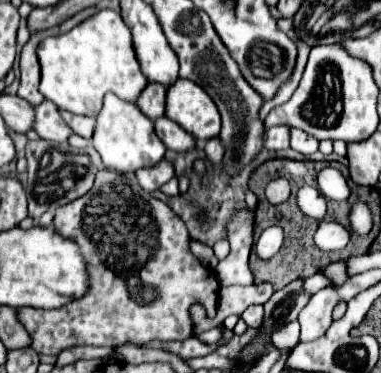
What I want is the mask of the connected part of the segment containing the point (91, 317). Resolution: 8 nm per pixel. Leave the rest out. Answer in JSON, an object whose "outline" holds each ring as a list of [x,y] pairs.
{"outline":[[[101,170],[95,178],[95,184],[93,188],[81,196],[79,200],[75,202],[69,202],[65,206],[59,206],[55,210],[55,218],[53,218],[53,228],[57,234],[63,234],[65,238],[71,238],[79,250],[83,252],[85,256],[85,262],[87,262],[87,274],[91,278],[91,288],[87,290],[87,294],[83,298],[77,298],[75,302],[69,302],[67,306],[61,306],[61,308],[55,308],[55,310],[43,310],[43,308],[29,308],[29,306],[23,306],[23,308],[17,308],[17,314],[19,314],[19,322],[23,322],[25,330],[31,334],[31,348],[37,352],[37,354],[53,354],[57,356],[61,350],[65,348],[73,348],[73,346],[109,346],[109,348],[115,348],[115,346],[121,346],[125,342],[137,342],[137,344],[143,344],[143,342],[149,342],[149,340],[185,340],[191,336],[191,330],[193,330],[193,324],[191,324],[191,318],[189,318],[189,306],[193,302],[201,302],[207,310],[207,316],[209,318],[215,318],[215,312],[217,312],[217,296],[219,296],[219,282],[215,280],[215,272],[211,268],[207,268],[205,264],[201,264],[189,250],[189,232],[183,224],[183,220],[161,200],[153,198],[149,192],[145,192],[135,178],[131,176],[125,176],[125,174],[117,174],[113,170]]]}

